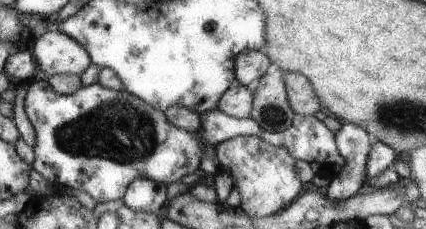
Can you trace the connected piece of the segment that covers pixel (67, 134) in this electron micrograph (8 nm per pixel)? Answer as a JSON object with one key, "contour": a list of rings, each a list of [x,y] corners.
{"contour":[[[31,80],[27,86],[27,91],[23,96],[23,109],[32,125],[35,132],[35,143],[33,146],[34,159],[31,164],[33,168],[42,178],[46,179],[49,184],[53,186],[66,186],[68,188],[75,188],[76,190],[83,190],[90,194],[90,196],[96,201],[96,203],[103,203],[106,201],[113,201],[121,199],[124,196],[126,187],[130,184],[131,180],[138,177],[149,178],[154,182],[169,185],[172,182],[179,181],[183,176],[194,172],[199,168],[200,157],[203,153],[203,147],[216,147],[219,142],[232,138],[236,135],[257,135],[262,129],[258,126],[258,123],[250,116],[237,119],[223,112],[220,112],[219,108],[206,111],[202,114],[202,126],[197,131],[188,132],[183,128],[175,127],[173,124],[167,121],[165,114],[162,111],[153,109],[150,105],[147,105],[142,99],[136,98],[131,94],[128,94],[124,89],[121,91],[115,91],[112,89],[104,88],[98,82],[91,85],[82,85],[79,89],[76,89],[73,93],[63,95],[57,93],[49,84],[47,80]]]}

